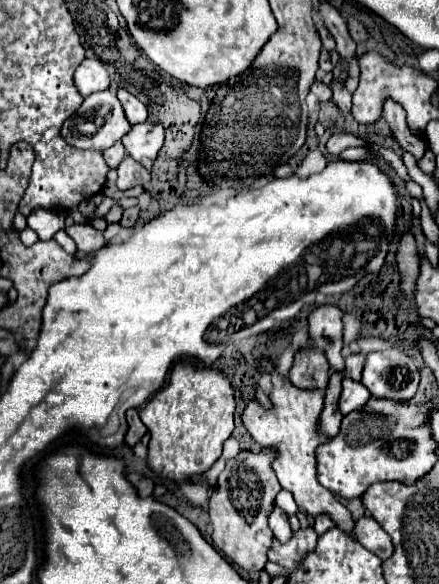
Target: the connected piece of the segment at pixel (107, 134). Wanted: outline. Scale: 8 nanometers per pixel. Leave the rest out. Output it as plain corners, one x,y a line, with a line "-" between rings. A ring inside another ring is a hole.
103,90
103,92
91,94
83,100
81,108
71,118
65,120
65,124
61,128
61,134
75,148
107,150
115,142
119,142
129,130
131,130
131,124
127,122
125,114
123,114
123,106
119,102
119,98
111,90

